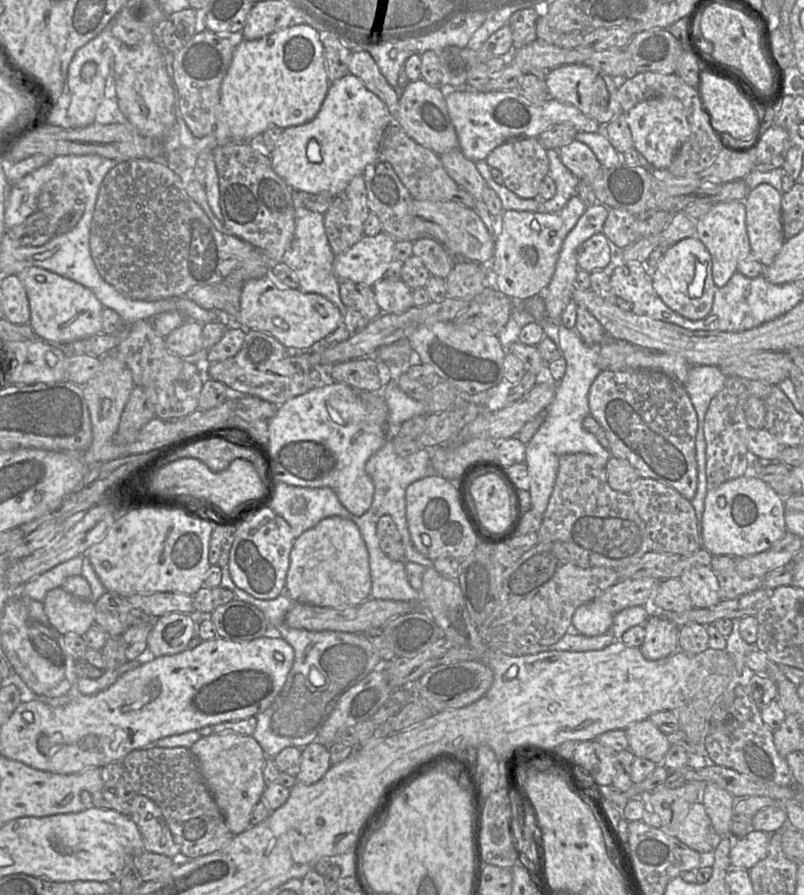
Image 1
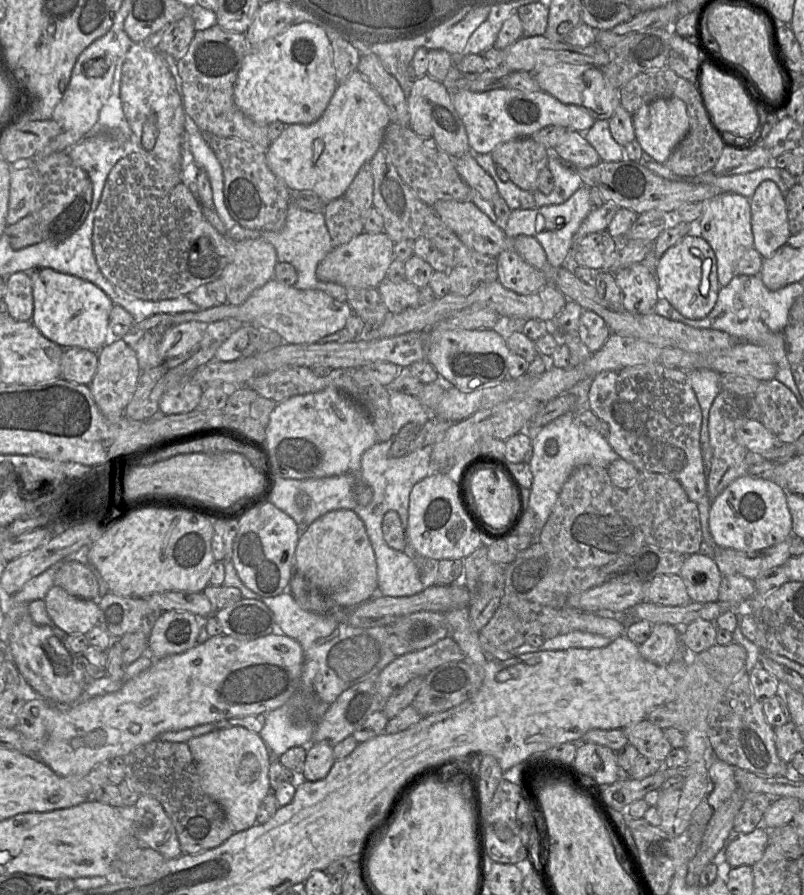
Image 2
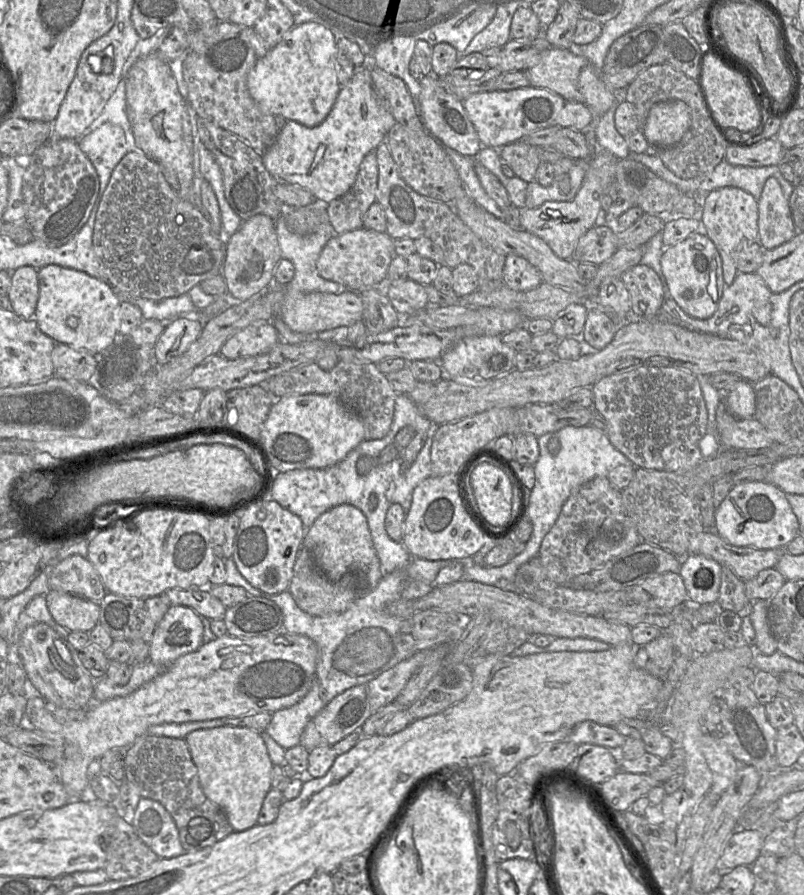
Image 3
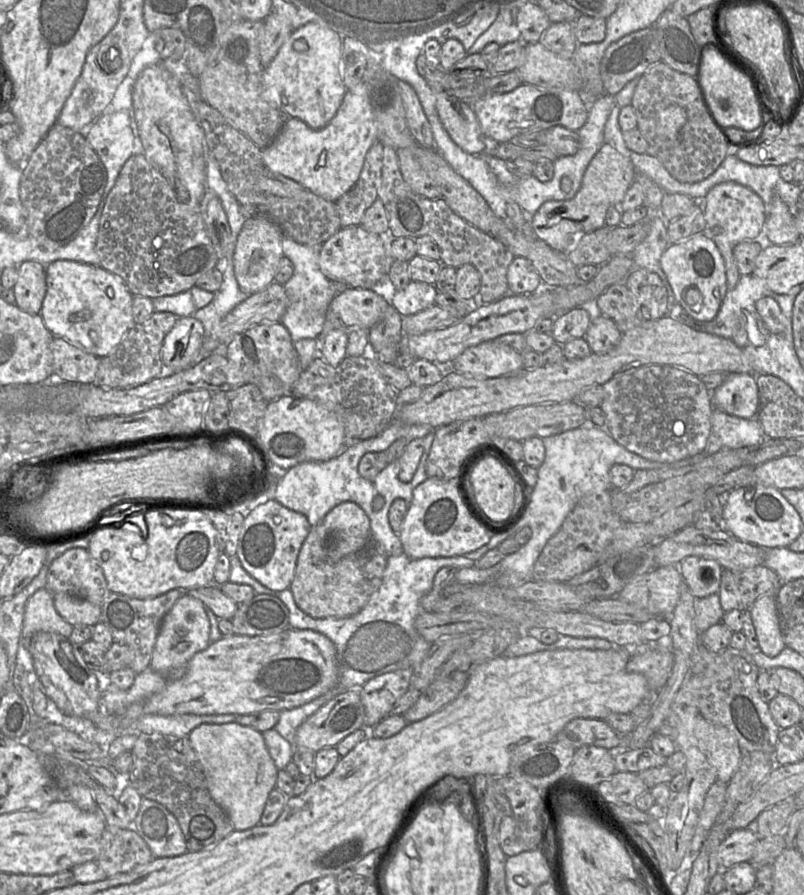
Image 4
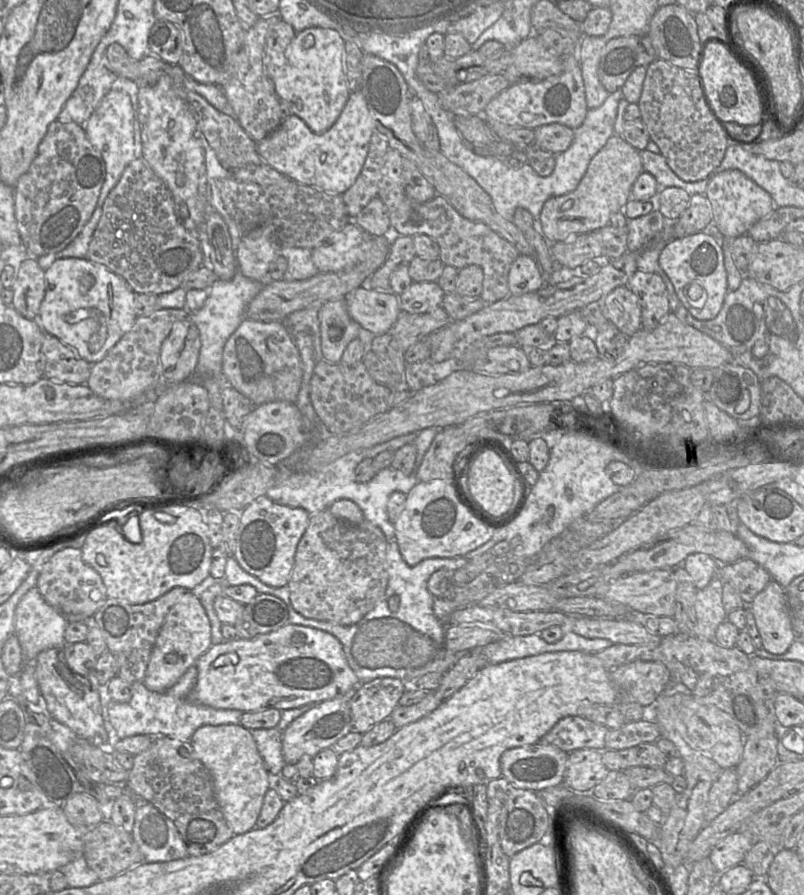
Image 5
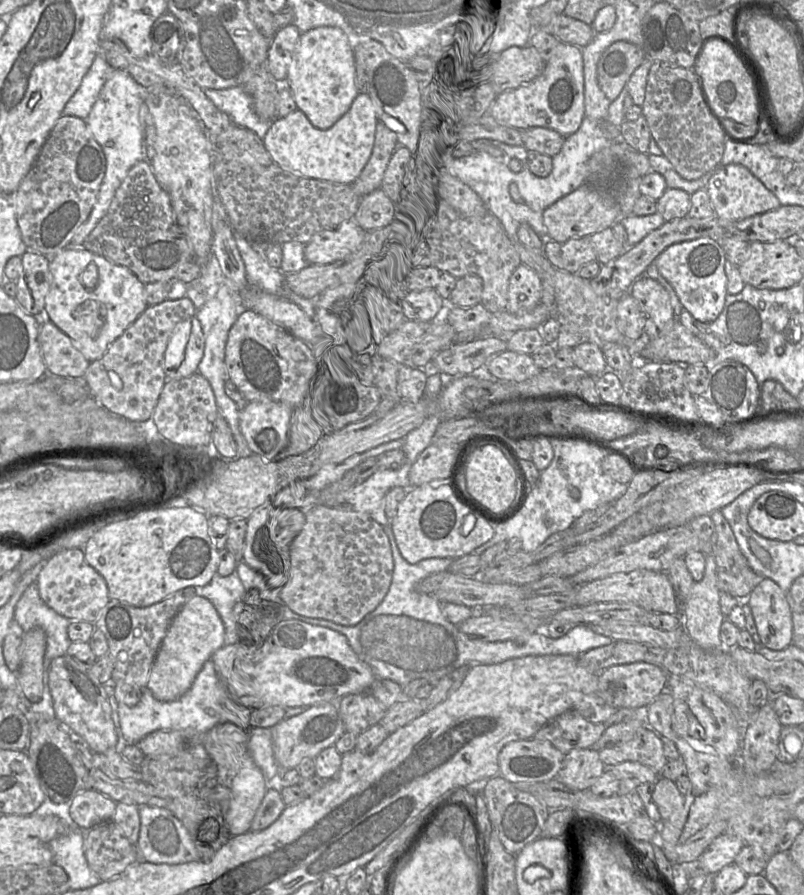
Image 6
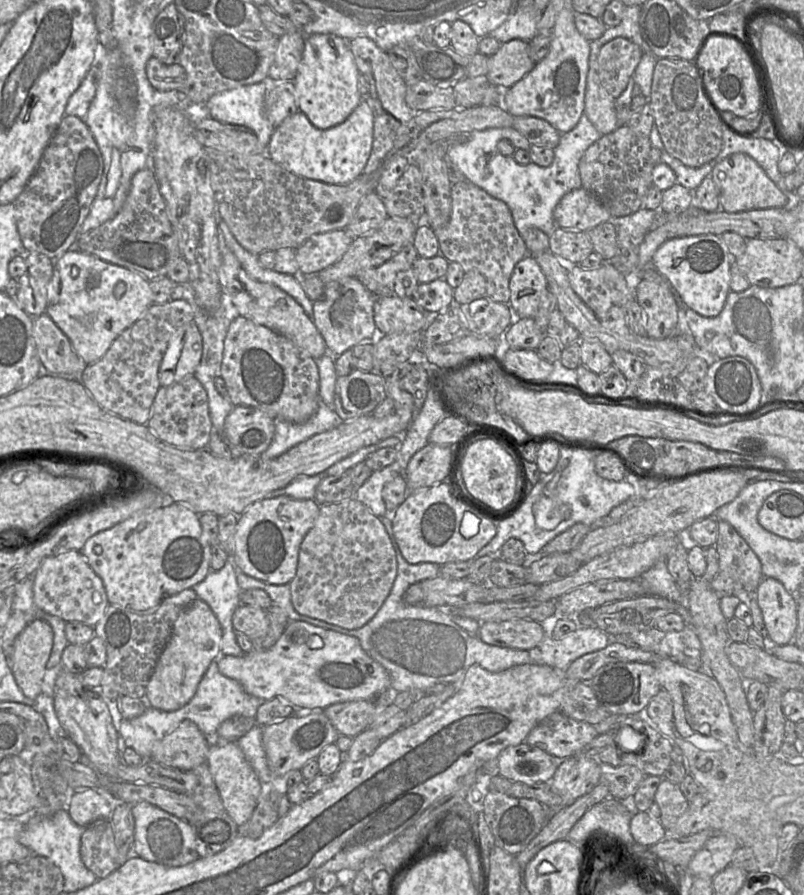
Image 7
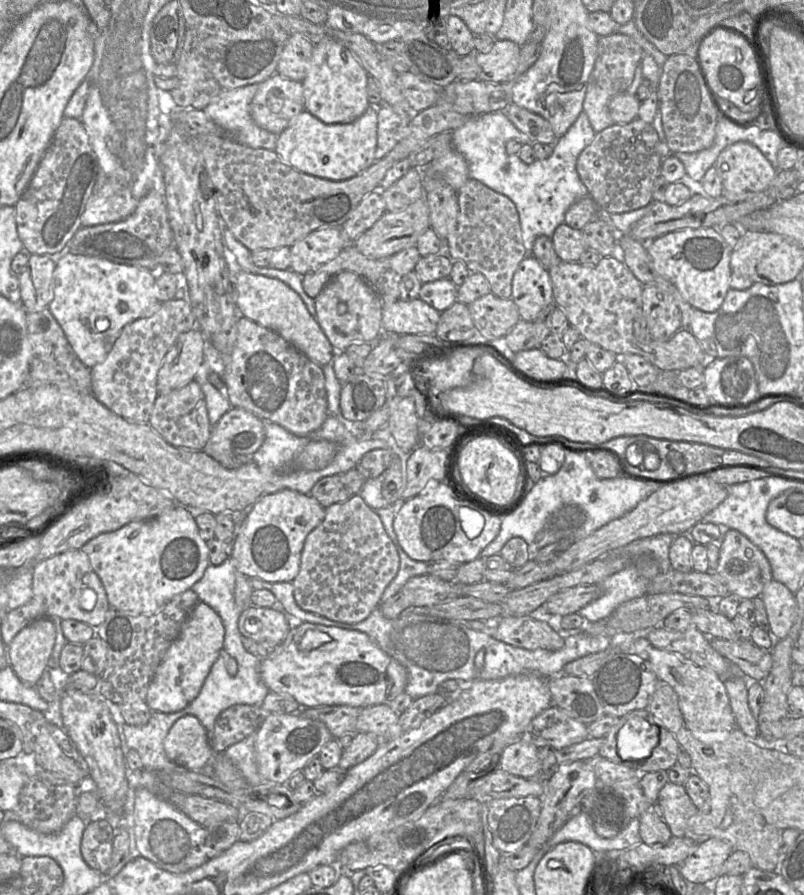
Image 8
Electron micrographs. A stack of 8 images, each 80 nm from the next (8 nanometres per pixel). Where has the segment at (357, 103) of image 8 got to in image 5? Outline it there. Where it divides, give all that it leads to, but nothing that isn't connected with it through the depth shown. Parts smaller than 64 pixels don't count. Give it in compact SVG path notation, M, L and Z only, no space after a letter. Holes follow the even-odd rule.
M308 28L297 33L286 48L285 64L271 79L280 100L288 103L290 114L300 117L313 132L326 132L338 119L350 95L346 79L344 39L333 29Z

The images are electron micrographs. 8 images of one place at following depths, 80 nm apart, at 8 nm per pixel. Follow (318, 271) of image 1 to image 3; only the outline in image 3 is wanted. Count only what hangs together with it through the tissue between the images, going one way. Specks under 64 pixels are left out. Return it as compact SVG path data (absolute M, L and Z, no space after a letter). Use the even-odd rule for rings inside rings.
M280 216L275 221L275 229L278 237L281 256L284 259L291 261L295 268L295 274L292 281L286 285L284 291L298 291L302 293L321 292L338 294L347 290L342 285L326 280L319 276L317 272L317 261L327 242L335 235L333 227L330 223L321 226L318 231L308 235L298 235L293 233L287 227L283 216Z

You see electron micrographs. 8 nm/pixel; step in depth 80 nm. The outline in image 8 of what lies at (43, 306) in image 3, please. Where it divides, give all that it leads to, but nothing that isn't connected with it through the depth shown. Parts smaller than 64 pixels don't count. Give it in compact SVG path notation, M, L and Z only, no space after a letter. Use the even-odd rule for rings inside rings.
M65 251L56 257L52 300L48 309L62 328L71 350L91 369L105 360L126 325L147 317L161 305L155 282L154 273L146 269Z

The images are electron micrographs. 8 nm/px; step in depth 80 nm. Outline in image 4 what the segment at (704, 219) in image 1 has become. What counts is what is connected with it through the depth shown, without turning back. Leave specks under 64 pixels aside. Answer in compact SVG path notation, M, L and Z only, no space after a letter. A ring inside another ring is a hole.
M729 181L715 185L703 199L706 228L702 233L711 238L719 249L725 263L728 289L733 289L739 281L740 273L733 258L734 247L744 240L758 240L763 234L766 206L751 189Z

